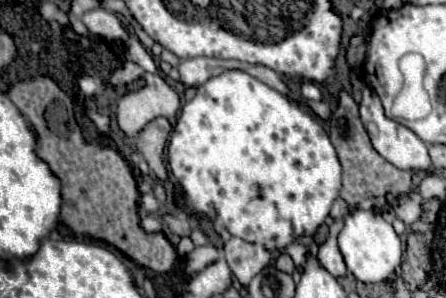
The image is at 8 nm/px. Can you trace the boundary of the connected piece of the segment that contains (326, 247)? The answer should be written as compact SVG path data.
M342 218L333 219L333 222L329 226L328 239L320 245L320 251L318 251L318 261L320 261L334 277L342 277L342 275L348 273L346 263L344 263L342 253L340 253L337 245L337 236L343 224L344 221Z

